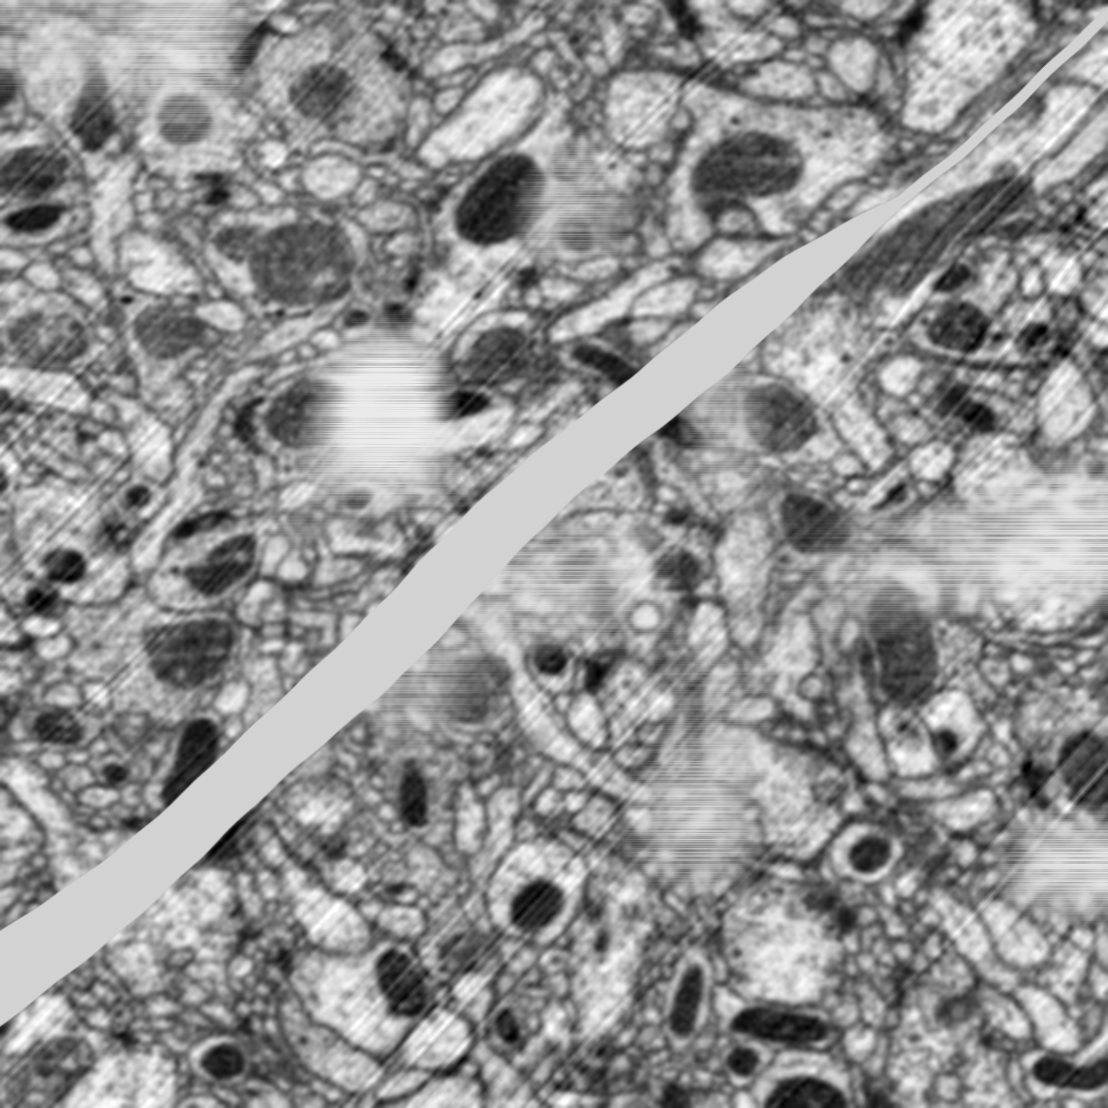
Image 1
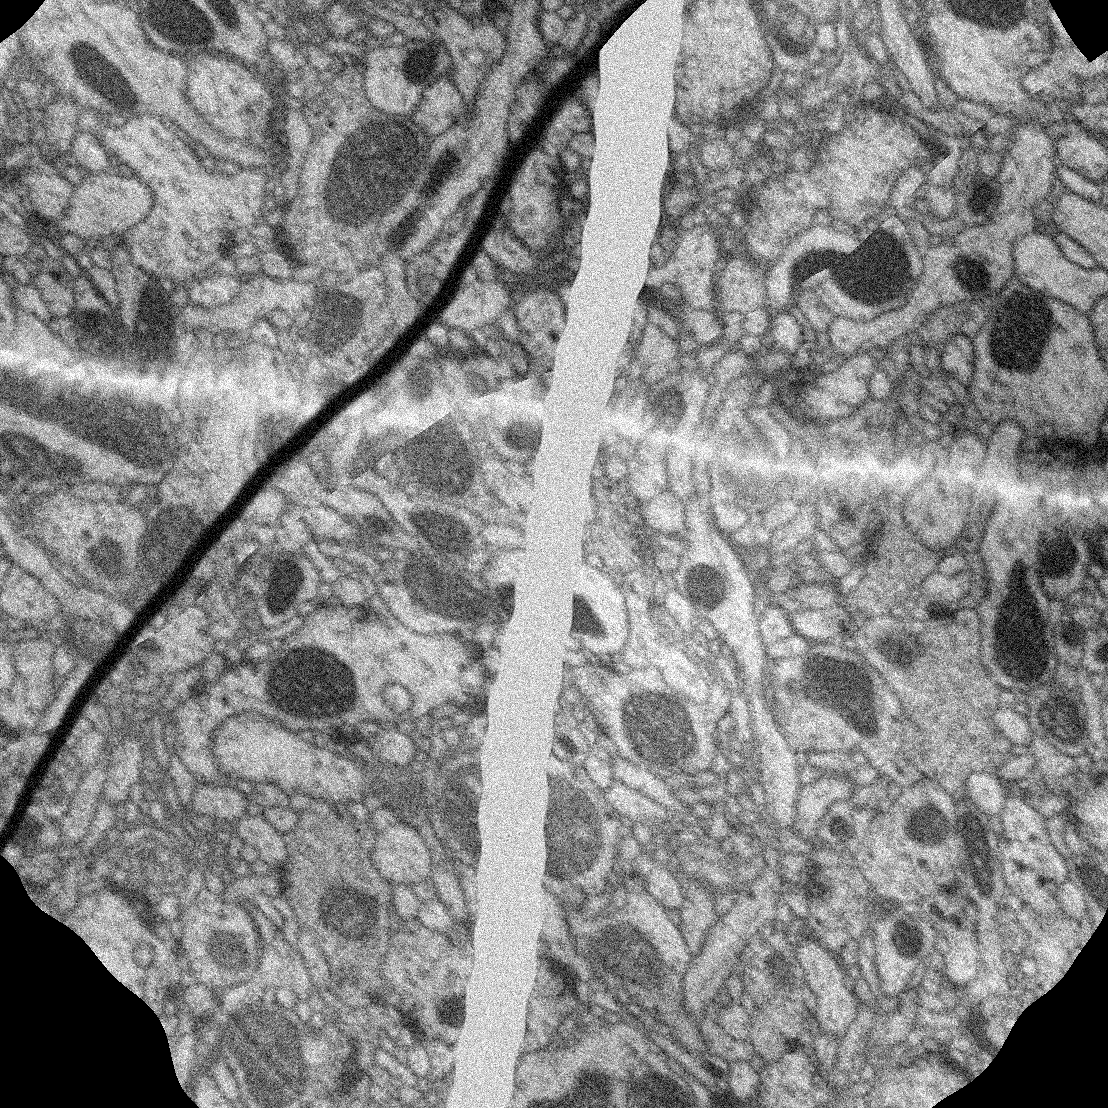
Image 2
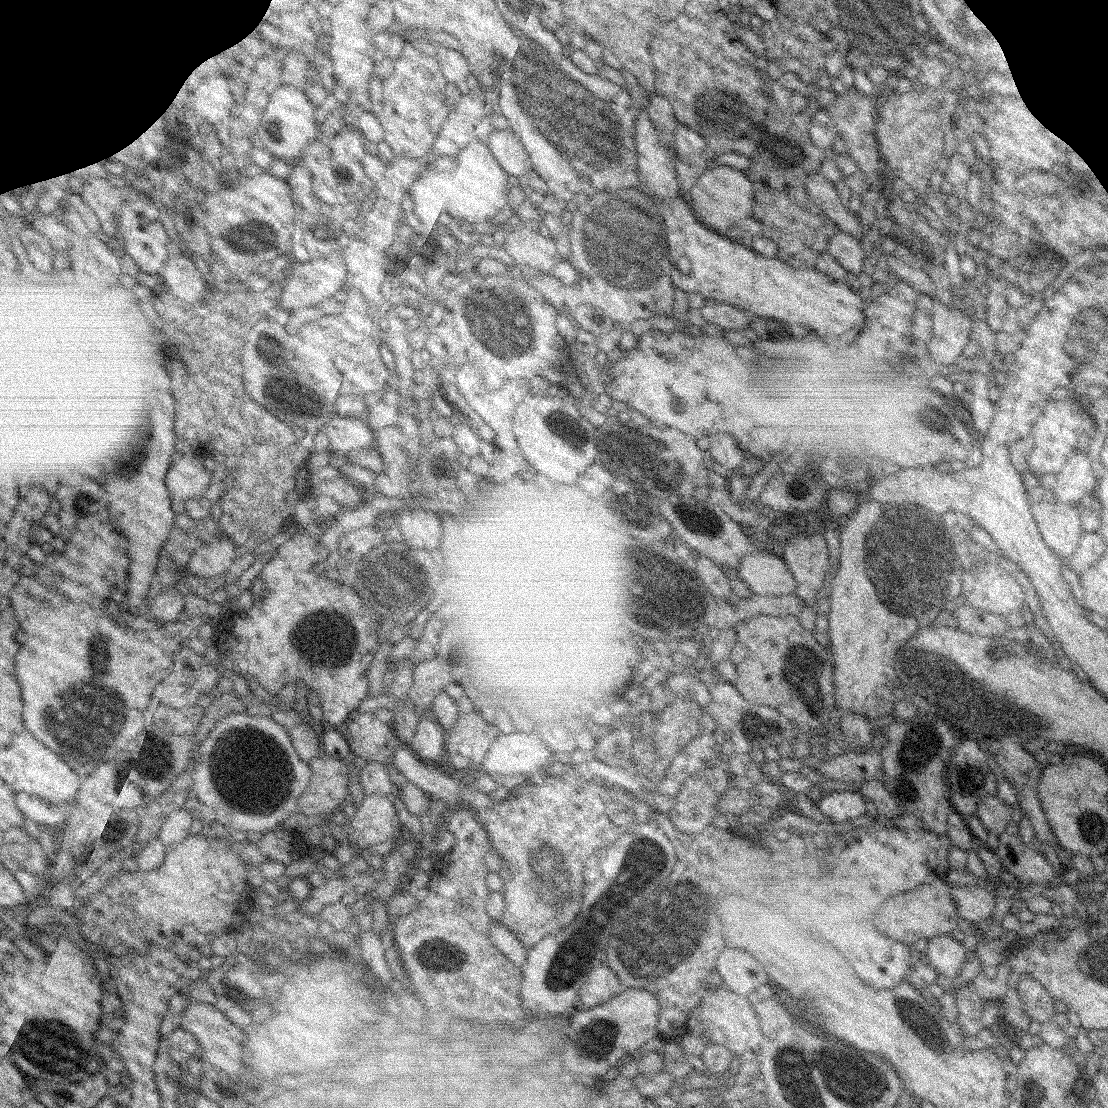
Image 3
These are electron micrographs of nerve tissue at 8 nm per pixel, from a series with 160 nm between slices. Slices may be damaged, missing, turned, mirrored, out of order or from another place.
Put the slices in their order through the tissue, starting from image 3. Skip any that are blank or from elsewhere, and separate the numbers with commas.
3, 2, 1

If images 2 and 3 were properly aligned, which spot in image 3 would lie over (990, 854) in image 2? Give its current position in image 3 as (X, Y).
(176, 203)

